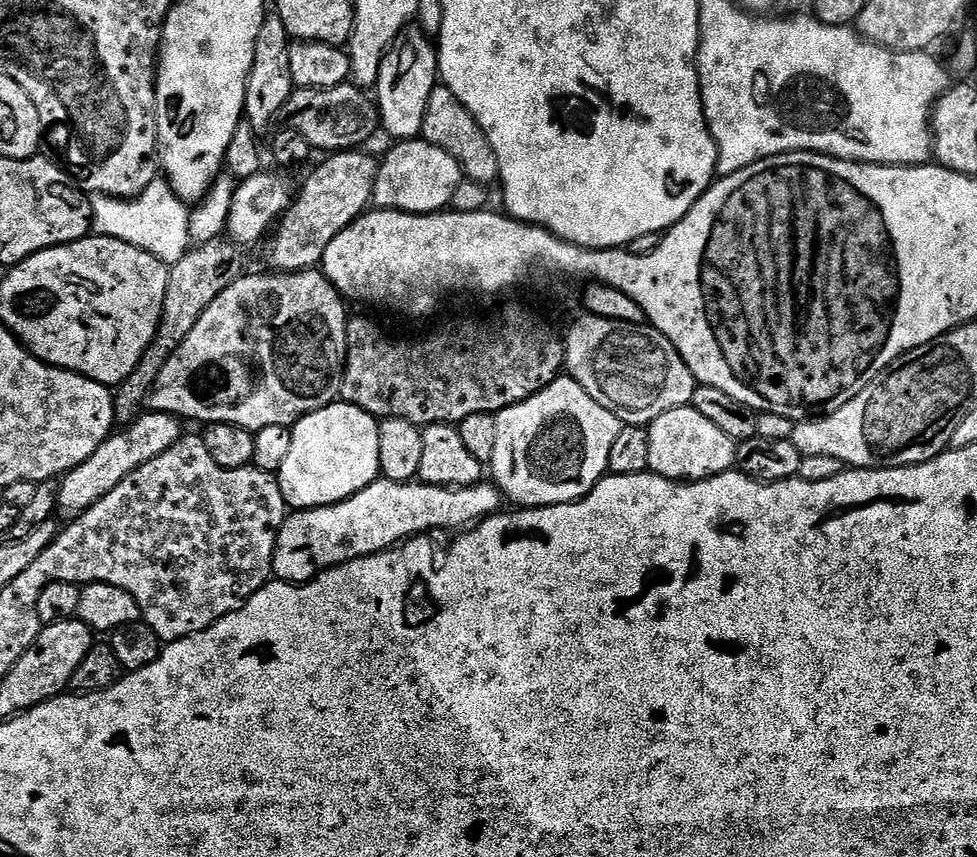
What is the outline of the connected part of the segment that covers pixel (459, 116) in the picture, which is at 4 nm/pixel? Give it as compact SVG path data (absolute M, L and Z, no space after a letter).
M438 86L430 94L430 98L426 102L426 116L422 118L420 136L426 142L446 150L446 154L450 154L450 158L454 158L458 162L461 173L467 179L485 186L495 185L499 181L498 158L494 154L486 134L478 126L475 118L466 110L466 106L462 106L462 102L458 102L458 98L454 98L454 94L450 94L448 88Z

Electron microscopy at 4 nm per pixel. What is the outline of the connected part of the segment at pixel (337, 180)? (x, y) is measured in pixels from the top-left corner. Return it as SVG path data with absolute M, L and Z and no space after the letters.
M364 150L331 153L311 172L301 190L299 187L295 198L280 218L269 239L271 242L268 248L268 260L275 271L296 272L313 269L321 263L326 245L346 226L364 215L372 198L378 160L377 157L367 156L366 153L360 151Z

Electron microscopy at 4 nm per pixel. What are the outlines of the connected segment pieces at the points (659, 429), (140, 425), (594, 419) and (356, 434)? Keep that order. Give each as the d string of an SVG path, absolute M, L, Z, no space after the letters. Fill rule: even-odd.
M690 406L675 408L654 418L647 429L650 450L648 471L667 480L709 480L711 476L721 476L723 472L729 471L736 463L737 441L732 440L730 434L718 430L714 422L708 421Z
M145 411L136 417L131 424L113 431L108 439L86 458L77 468L72 469L59 481L58 484L58 508L61 513L65 512L68 518L75 518L87 508L94 507L101 498L118 482L122 482L134 470L141 468L146 462L158 458L170 446L174 446L180 440L182 429L181 421L169 412ZM121 431L121 432L120 432Z
M567 374L557 376L554 382L547 384L541 392L526 398L521 404L511 404L510 407L503 408L501 412L495 413L495 417L494 452L490 461L490 480L491 483L495 484L496 489L500 491L501 497L507 503L508 500L512 503L509 505L519 506L520 508L545 508L555 504L569 504L575 500L580 500L586 494L590 494L590 490L594 490L594 486L598 481L603 480L608 472L610 446L614 446L614 438L618 438L622 427L618 417L610 414L610 410L605 410L602 406L598 406L598 402L594 402L594 398L590 398L590 394L586 394L586 390L582 390L582 386L578 386L578 382Z
M333 402L291 425L290 451L278 473L285 505L292 510L325 508L370 486L380 476L377 417L353 404Z

